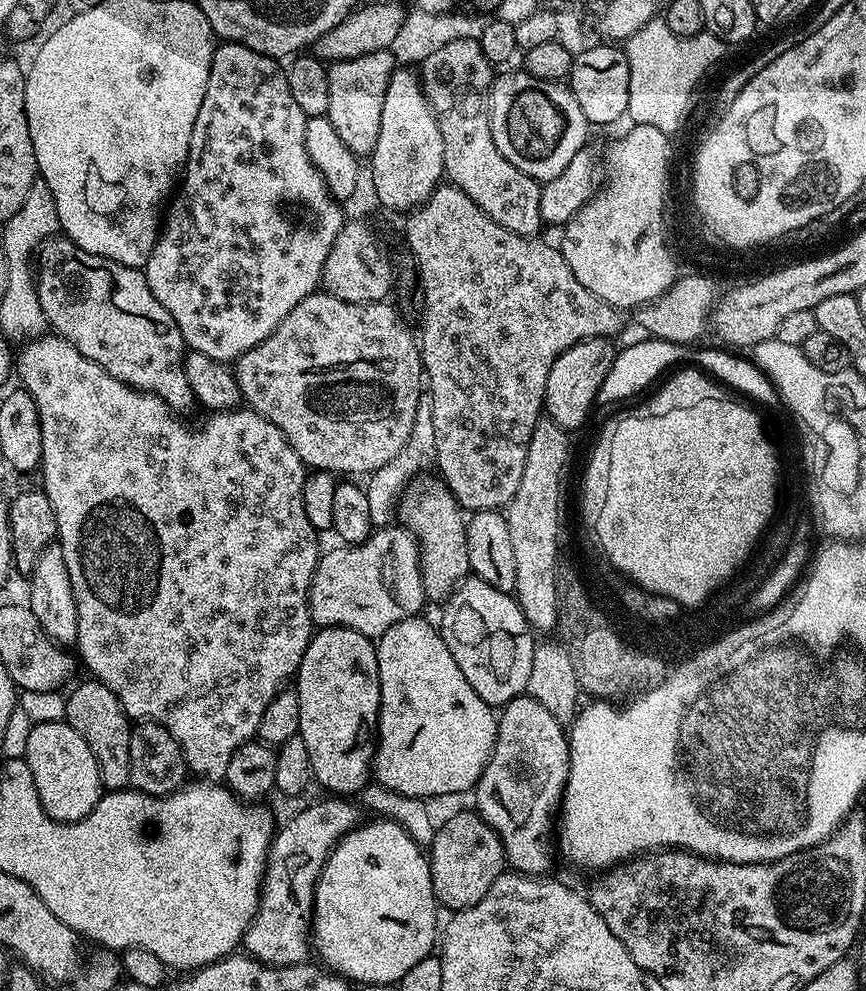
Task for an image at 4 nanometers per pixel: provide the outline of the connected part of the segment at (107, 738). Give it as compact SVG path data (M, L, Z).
M88 678L85 684L80 684L72 693L67 693L64 720L71 728L78 730L90 746L90 754L98 762L101 785L107 791L118 792L129 787L130 778L130 734L133 725L127 714L122 710L118 698L105 684L95 678Z

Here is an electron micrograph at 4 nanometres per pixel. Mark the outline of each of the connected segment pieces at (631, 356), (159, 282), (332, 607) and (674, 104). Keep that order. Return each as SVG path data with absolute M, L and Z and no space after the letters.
M655 338L643 339L638 341L637 344L630 345L629 348L621 347L617 351L616 361L610 366L610 370L606 374L606 378L596 395L599 403L618 402L620 400L628 402L631 396L638 395L647 384L653 383L652 385L655 385L665 375L663 372L667 368L673 367L672 369L675 369L677 366L680 366L675 366L675 364L680 364L683 360L688 363L685 365L695 366L697 369L703 370L709 377L715 378L721 385L731 389L733 393L741 392L741 394L736 394L739 394L741 397L749 396L749 398L744 397L749 401L757 400L757 402L752 401L757 405L777 403L778 397L775 386L772 385L765 372L757 364L752 363L751 359L744 357L743 360L740 356L731 356L730 353L723 352L723 350L728 351L723 347L720 347L721 349L700 348L701 346L675 344L674 342L666 342L665 340L657 340Z
M220 42L213 47L210 78L206 82L206 98L202 98L202 107L198 110L198 118L194 118L194 134L190 134L190 150L188 160L184 164L182 183L175 189L170 203L162 216L160 234L150 254L148 263L142 271L148 280L150 290L162 306L174 318L178 330L182 334L185 345L198 354L206 354L209 358L225 362L235 362L246 350L261 344L270 333L302 302L302 298L321 287L320 275L326 266L326 254L330 254L330 246L334 246L334 238L344 229L346 215L341 201L335 199L324 179L314 166L310 154L306 150L306 122L308 116L294 102L290 94L288 73L279 59L258 54L258 50L250 50L241 44Z
M380 526L360 544L337 546L321 555L308 591L313 625L349 628L379 638L403 620L421 615L426 605L420 573L420 545L403 526Z
M657 18L626 41L626 51L630 62L627 119L632 124L658 126L658 130L675 134L684 124L696 83L723 58L726 45L706 31L696 36L679 36Z

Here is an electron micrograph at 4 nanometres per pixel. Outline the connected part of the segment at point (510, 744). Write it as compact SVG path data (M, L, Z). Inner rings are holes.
M521 694L509 704L503 705L496 721L496 741L494 750L482 770L480 780L476 783L475 811L498 834L504 847L504 859L522 876L543 877L552 868L554 856L553 835L554 821L564 799L564 788L568 785L568 741L565 725L560 724L542 702L533 696Z

